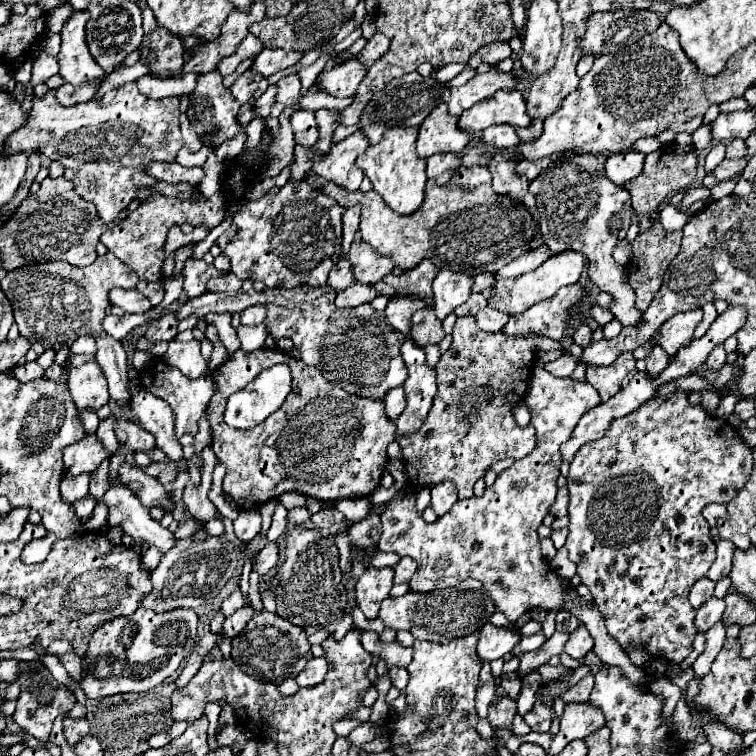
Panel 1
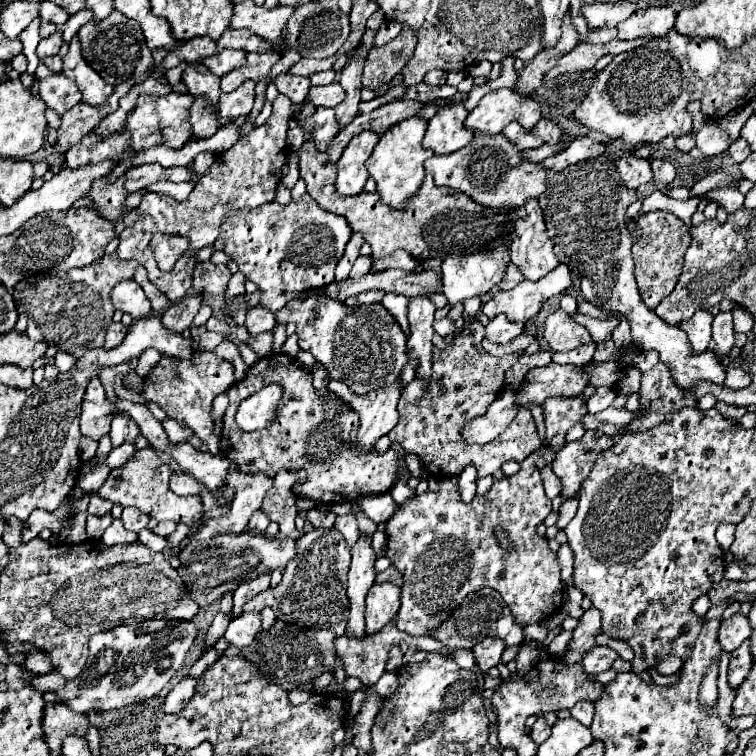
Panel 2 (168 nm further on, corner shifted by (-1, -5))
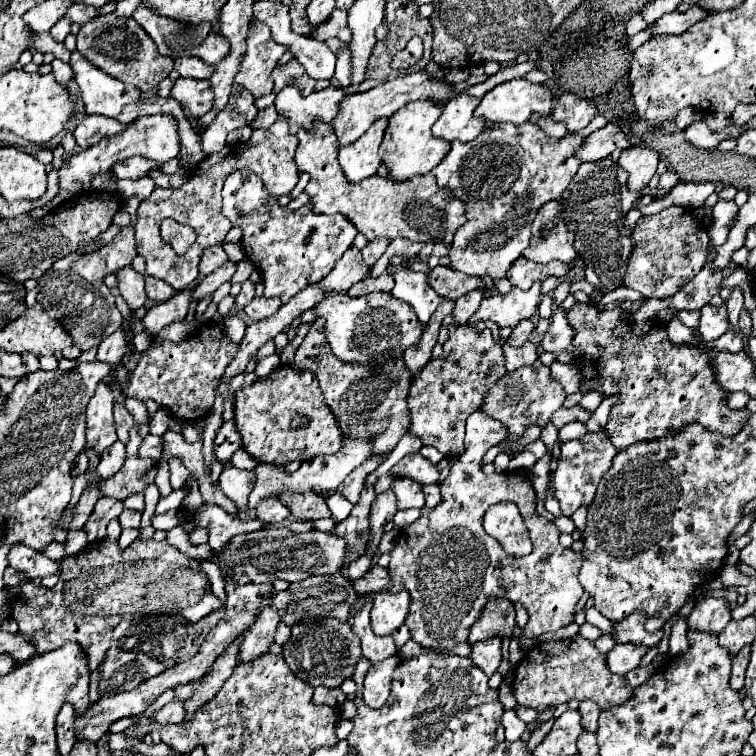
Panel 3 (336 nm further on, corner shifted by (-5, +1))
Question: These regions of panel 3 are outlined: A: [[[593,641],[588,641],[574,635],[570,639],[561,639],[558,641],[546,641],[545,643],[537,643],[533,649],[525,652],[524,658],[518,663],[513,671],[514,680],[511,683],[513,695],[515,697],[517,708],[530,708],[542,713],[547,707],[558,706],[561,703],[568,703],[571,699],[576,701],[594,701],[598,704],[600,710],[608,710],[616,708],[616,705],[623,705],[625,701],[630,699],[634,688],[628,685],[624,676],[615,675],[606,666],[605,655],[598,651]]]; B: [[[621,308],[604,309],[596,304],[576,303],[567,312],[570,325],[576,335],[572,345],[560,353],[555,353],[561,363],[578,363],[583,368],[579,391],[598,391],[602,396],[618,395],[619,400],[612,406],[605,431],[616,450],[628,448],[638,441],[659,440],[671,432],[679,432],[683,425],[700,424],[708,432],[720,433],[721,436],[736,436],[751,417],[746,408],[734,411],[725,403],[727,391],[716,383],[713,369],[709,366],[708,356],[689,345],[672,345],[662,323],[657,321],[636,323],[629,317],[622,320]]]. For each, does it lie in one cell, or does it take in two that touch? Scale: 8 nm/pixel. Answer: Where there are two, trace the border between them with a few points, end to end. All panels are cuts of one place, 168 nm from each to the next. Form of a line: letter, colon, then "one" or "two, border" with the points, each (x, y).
A: one
B: one

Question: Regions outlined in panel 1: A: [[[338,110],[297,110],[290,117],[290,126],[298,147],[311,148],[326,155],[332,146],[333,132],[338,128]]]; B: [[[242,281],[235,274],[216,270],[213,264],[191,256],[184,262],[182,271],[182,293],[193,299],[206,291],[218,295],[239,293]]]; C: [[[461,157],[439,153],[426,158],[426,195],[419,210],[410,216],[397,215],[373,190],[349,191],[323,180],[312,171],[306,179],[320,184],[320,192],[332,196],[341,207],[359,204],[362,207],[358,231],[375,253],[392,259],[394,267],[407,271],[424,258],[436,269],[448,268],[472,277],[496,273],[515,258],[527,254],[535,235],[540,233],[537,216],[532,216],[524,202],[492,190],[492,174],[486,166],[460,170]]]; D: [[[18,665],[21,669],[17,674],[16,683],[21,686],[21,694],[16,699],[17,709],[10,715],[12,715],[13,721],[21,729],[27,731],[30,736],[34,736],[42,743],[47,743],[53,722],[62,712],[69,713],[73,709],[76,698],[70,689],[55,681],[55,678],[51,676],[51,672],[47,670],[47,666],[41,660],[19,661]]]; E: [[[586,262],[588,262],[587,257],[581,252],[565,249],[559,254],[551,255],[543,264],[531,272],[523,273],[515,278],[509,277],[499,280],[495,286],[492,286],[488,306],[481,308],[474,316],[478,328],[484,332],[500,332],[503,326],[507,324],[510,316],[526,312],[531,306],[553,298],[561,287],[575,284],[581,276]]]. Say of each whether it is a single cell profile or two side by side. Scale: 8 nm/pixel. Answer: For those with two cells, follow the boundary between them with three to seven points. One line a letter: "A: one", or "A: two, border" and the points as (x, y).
A: two, border (314, 112), (318, 136), (316, 142), (310, 147)
B: two, border (225, 273), (218, 277), (213, 276), (205, 284), (206, 290)
C: two, border (459, 170), (443, 185), (428, 179)
D: one
E: two, border (488, 306), (499, 310), (510, 315)

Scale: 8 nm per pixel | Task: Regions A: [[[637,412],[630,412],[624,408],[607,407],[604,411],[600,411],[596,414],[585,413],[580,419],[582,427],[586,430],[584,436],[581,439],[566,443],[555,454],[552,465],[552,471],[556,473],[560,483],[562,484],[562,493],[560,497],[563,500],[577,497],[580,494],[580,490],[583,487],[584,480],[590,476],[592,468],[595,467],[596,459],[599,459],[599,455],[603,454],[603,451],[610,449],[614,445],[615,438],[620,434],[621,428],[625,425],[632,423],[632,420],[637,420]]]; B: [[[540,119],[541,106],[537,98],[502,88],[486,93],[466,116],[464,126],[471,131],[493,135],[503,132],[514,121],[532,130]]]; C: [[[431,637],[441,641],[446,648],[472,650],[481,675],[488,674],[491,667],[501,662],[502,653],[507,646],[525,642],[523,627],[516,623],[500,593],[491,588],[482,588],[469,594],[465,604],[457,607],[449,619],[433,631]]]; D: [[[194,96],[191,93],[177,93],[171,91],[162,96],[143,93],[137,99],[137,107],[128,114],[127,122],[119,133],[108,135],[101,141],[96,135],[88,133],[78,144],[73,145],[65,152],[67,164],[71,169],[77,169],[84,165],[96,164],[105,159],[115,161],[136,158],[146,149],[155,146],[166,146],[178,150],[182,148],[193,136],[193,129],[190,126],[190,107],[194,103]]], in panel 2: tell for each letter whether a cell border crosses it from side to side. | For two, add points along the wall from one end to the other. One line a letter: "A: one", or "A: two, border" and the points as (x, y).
A: two, border (586, 430), (598, 429), (602, 433), (614, 438)
B: one
C: two, border (507, 645), (499, 637), (489, 635), (481, 639), (470, 649)
D: one

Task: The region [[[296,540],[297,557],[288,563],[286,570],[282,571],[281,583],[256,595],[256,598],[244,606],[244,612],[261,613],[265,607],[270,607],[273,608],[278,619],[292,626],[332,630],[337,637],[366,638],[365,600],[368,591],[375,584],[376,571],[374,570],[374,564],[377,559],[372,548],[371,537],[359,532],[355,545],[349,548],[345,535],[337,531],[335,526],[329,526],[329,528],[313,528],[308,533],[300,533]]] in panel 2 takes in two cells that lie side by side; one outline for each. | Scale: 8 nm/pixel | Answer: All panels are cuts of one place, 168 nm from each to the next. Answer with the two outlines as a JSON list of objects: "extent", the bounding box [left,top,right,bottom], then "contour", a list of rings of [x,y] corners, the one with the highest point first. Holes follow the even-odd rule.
[{"extent":[244,526,351,637],"contour":[[[329,526],[300,533],[296,540],[297,557],[282,571],[281,583],[256,595],[244,606],[244,612],[261,613],[265,607],[270,607],[278,619],[292,626],[332,630],[337,637],[344,636],[350,608],[347,576],[351,564],[351,548],[345,535],[335,526]]]},{"extent":[344,532,376,639],"contour":[[[359,532],[359,537],[351,548],[351,564],[347,576],[347,597],[350,608],[348,624],[346,631],[344,631],[346,638],[364,639],[367,637],[365,600],[368,591],[375,584],[374,564],[376,559],[371,537]]]}]

